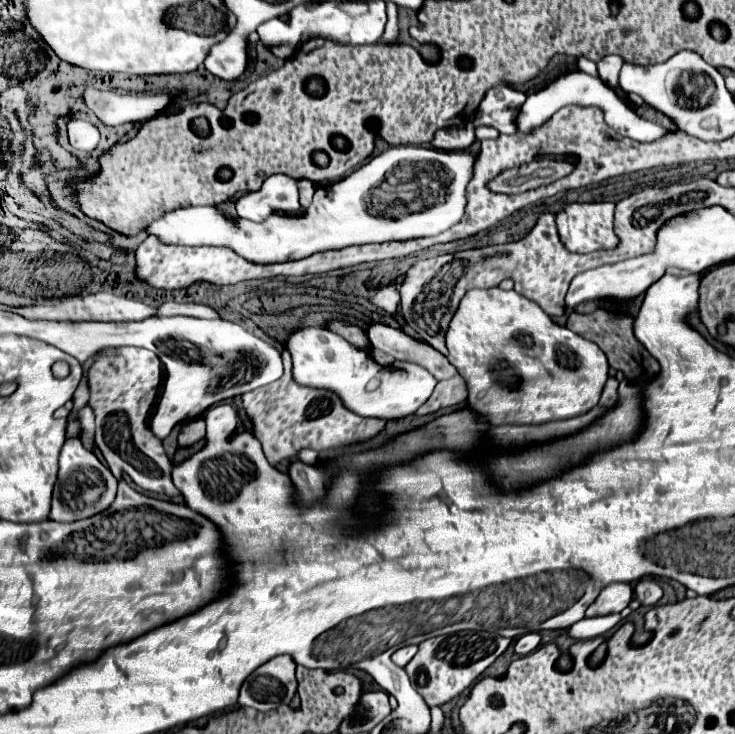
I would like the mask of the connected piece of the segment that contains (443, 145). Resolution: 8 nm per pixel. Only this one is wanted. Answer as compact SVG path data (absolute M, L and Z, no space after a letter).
M466 123L460 127L448 127L448 129L438 129L432 145L436 149L444 149L444 151L466 151L474 141L474 123Z

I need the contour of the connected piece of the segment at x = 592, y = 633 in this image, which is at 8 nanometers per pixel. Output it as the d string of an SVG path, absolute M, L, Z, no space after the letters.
M606 615L606 617L592 617L592 619L582 619L580 623L574 623L572 629L568 629L568 635L574 641L590 641L596 637L602 637L610 629L622 623L620 615Z

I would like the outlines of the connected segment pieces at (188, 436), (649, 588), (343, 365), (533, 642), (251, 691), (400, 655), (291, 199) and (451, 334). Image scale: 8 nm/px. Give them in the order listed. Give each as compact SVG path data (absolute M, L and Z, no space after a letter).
M196 419L196 421L190 421L190 423L186 423L182 427L182 431L178 435L178 443L180 443L180 447L190 447L196 441L202 441L204 437L206 437L206 433L204 433L204 421Z
M642 579L636 587L634 587L634 595L638 601L642 601L642 605L656 605L660 601L660 597L664 595L662 587L652 581L652 579Z
M306 327L302 331L296 331L294 335L290 335L286 349L292 353L294 379L300 381L300 385L336 391L336 395L344 399L344 405L362 417L392 421L414 415L436 387L436 379L424 367L414 363L396 363L394 367L380 367L368 355L368 351L348 343L346 339L324 327Z
M526 633L524 637L520 637L514 645L516 655L528 655L532 651L536 651L540 647L540 633Z
M280 655L260 665L242 685L238 703L258 711L272 711L288 705L296 693L296 663L292 657Z
M408 645L408 647L402 647L400 651L396 651L396 655L392 655L392 661L400 667L404 667L404 663L412 661L412 657L418 653L418 647L416 645Z
M272 175L264 181L262 189L256 193L244 193L236 201L236 211L242 219L250 219L256 223L266 221L272 213L284 211L294 213L300 211L298 187L296 179L284 175Z
M494 287L468 291L450 321L446 347L448 361L466 381L468 407L492 427L506 423L540 425L584 415L598 405L608 381L608 359L596 343L554 323L538 303L526 299L514 289L504 291Z

